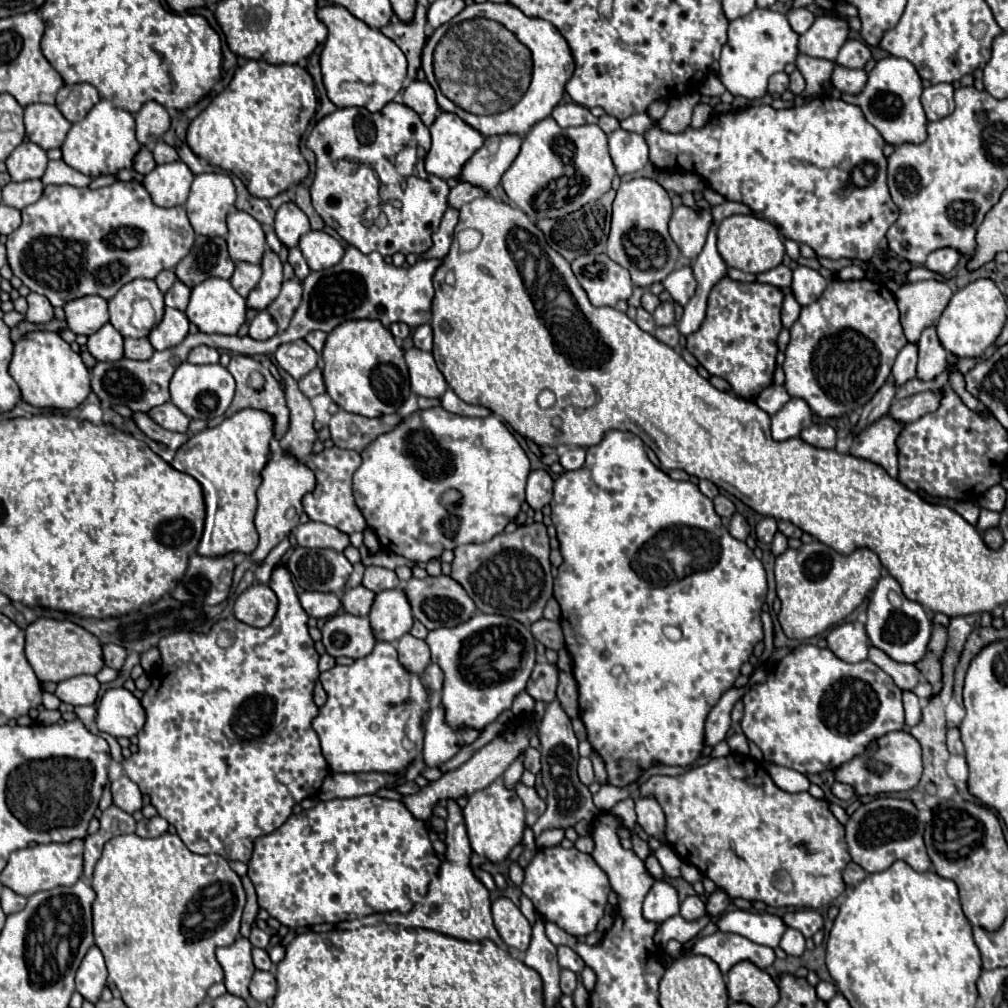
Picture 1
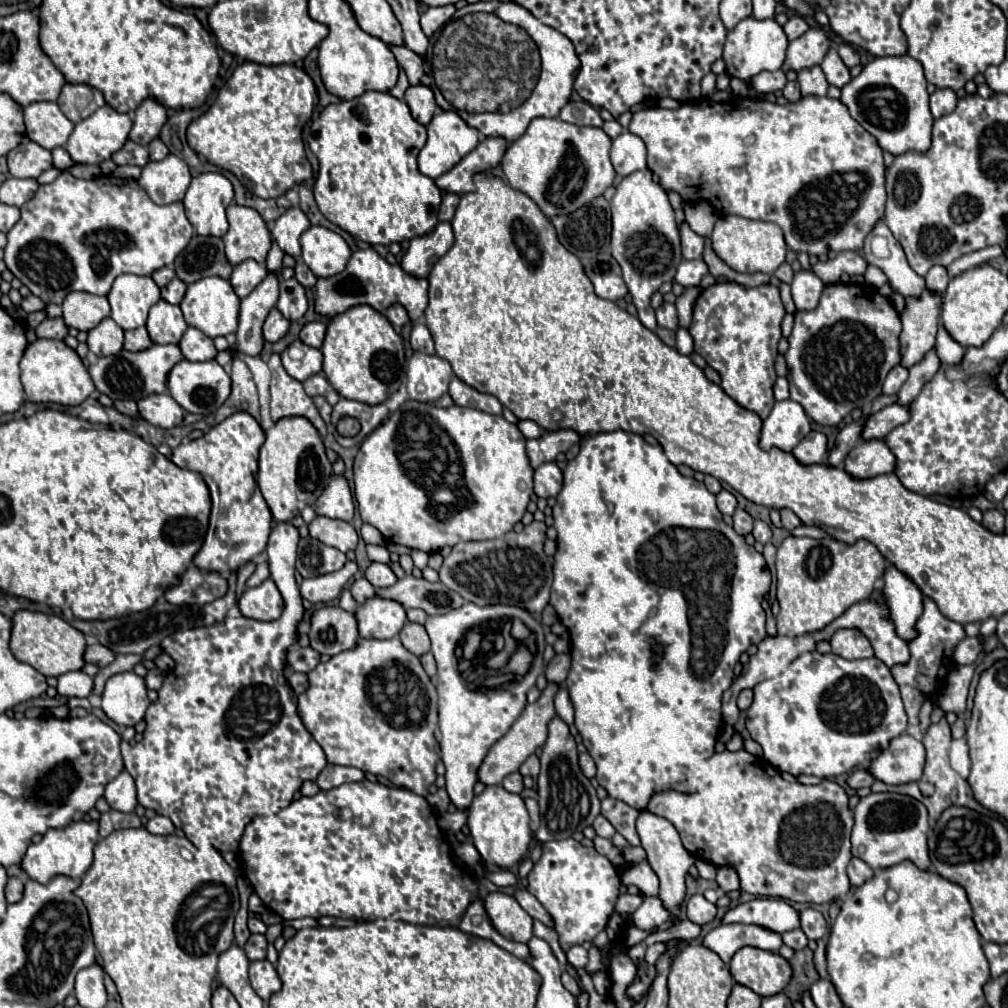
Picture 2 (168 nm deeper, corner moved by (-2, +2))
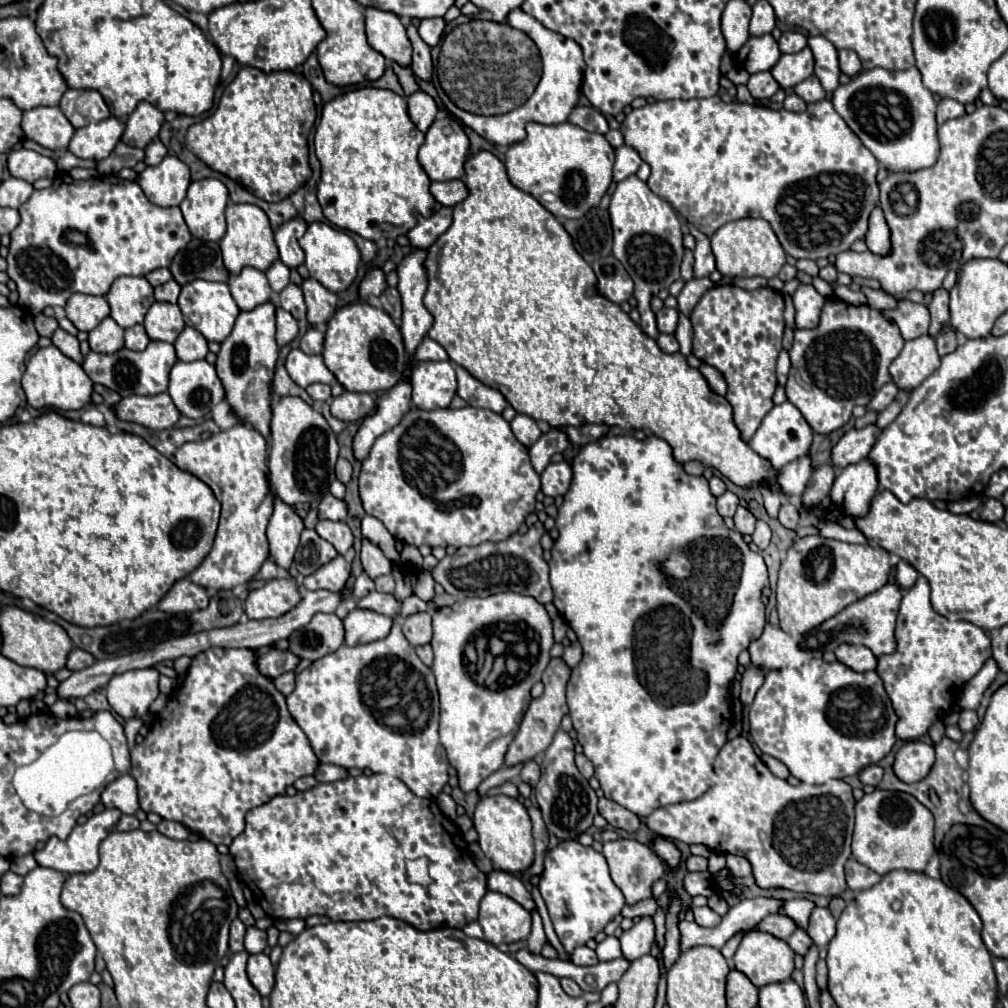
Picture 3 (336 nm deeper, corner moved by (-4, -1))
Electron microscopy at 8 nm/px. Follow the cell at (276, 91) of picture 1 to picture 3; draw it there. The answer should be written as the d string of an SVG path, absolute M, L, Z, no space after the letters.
M242 66L232 84L224 90L220 104L212 116L192 124L186 134L186 148L194 152L212 170L226 174L242 184L254 196L266 202L280 202L296 192L312 176L308 164L308 134L316 120L316 106L312 100L310 82L296 72L262 72L252 66Z

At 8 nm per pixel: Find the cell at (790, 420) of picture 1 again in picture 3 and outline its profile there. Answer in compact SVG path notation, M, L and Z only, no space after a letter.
M784 402L784 404L778 404L774 406L766 418L762 420L760 428L756 430L756 434L750 438L750 448L762 456L762 458L768 458L772 462L774 468L782 468L784 464L808 454L810 450L810 444L812 444L812 428L810 424L804 420L804 416L800 414L800 410L790 404L790 402Z

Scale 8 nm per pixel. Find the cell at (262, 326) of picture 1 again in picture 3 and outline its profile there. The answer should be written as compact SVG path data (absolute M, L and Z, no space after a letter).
M278 308L276 310L276 342L278 346L286 346L298 336L298 322L292 318L290 312Z

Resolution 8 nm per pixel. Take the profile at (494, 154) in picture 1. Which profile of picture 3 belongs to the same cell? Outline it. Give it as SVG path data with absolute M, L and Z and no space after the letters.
M448 180L448 182L432 182L432 196L444 206L456 206L468 196L468 188L464 180Z

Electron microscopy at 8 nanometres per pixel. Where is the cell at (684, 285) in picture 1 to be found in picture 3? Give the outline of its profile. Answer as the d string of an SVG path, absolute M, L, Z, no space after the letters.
M685 221L690 234L696 238L696 248L694 248L694 278L704 278L704 276L710 276L714 270L716 270L716 264L714 264L714 254L710 250L710 242L708 242L708 236L702 234L696 226L692 226L692 223Z

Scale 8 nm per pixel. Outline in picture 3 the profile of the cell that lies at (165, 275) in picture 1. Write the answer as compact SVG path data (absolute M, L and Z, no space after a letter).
M162 268L162 270L152 270L152 272L146 276L146 280L148 280L152 286L162 286L164 282L172 280L172 274L170 274L170 270L168 270L168 268Z

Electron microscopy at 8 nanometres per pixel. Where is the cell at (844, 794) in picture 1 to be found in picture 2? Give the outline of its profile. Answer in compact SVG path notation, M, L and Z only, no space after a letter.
M856 769L852 771L852 775L848 777L848 785L854 787L854 789L860 789L860 787L870 787L874 783L874 775L868 771L868 769Z

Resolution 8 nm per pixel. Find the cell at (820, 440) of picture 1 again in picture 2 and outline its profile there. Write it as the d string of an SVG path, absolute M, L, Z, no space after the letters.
M810 431L800 443L798 447L792 451L792 455L796 457L796 461L800 465L816 465L822 463L822 459L826 457L826 435L818 433L818 431Z

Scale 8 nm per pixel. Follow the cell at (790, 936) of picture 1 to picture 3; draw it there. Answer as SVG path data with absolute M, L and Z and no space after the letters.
M794 930L794 934L792 934L786 942L788 942L788 946L790 946L796 954L806 954L808 946L812 944L812 942L810 942L810 936L808 936L804 930Z

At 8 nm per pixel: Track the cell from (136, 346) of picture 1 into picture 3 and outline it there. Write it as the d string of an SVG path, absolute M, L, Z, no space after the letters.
M142 324L126 330L126 348L128 350L144 350L148 346L148 342L150 342L150 338Z

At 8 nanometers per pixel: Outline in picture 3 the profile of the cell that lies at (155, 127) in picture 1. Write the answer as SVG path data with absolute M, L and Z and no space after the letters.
M140 102L126 122L122 140L130 146L146 148L154 138L158 138L162 124L164 124L164 112L148 102Z

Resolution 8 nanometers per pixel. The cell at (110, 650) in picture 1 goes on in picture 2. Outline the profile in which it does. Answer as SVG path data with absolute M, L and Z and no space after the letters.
M94 643L94 645L86 647L84 661L94 663L96 667L106 667L106 665L110 665L114 661L114 653L108 647L104 647L100 643Z

